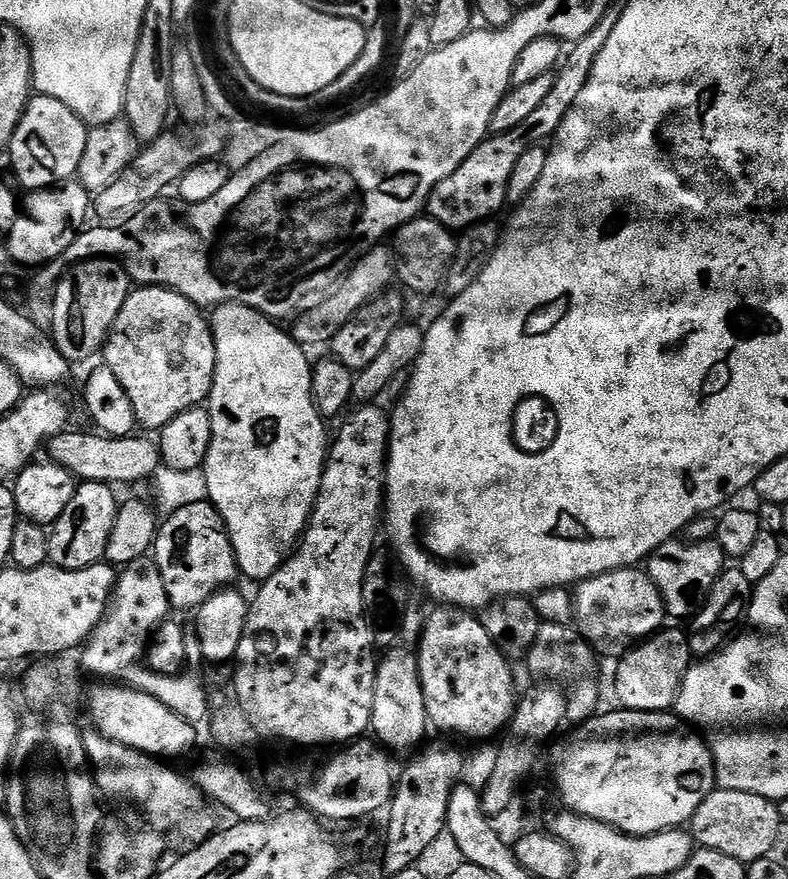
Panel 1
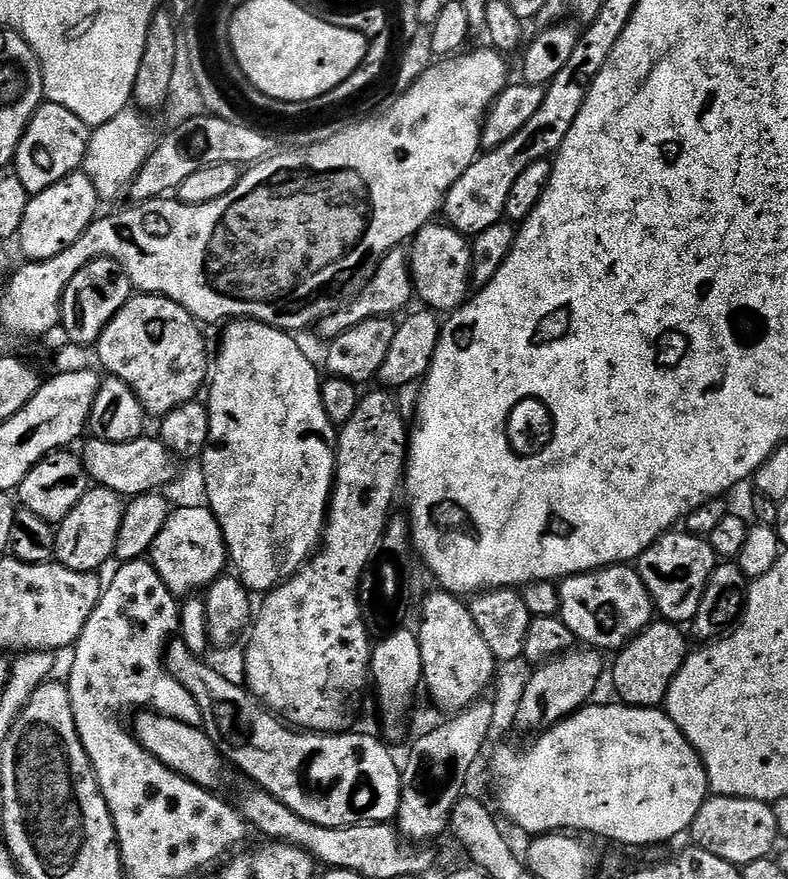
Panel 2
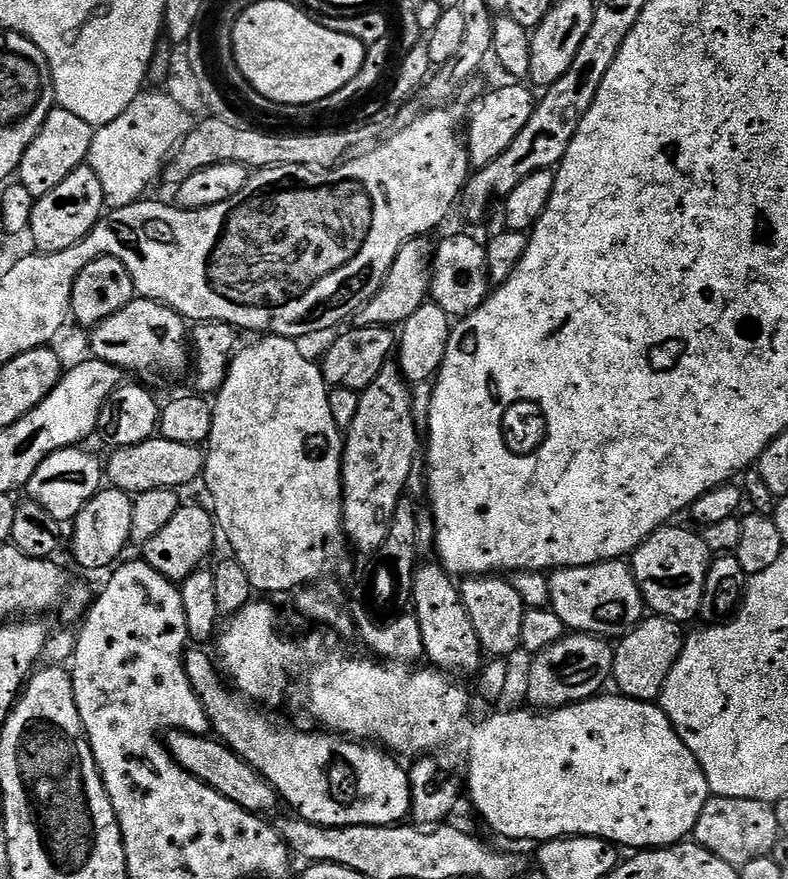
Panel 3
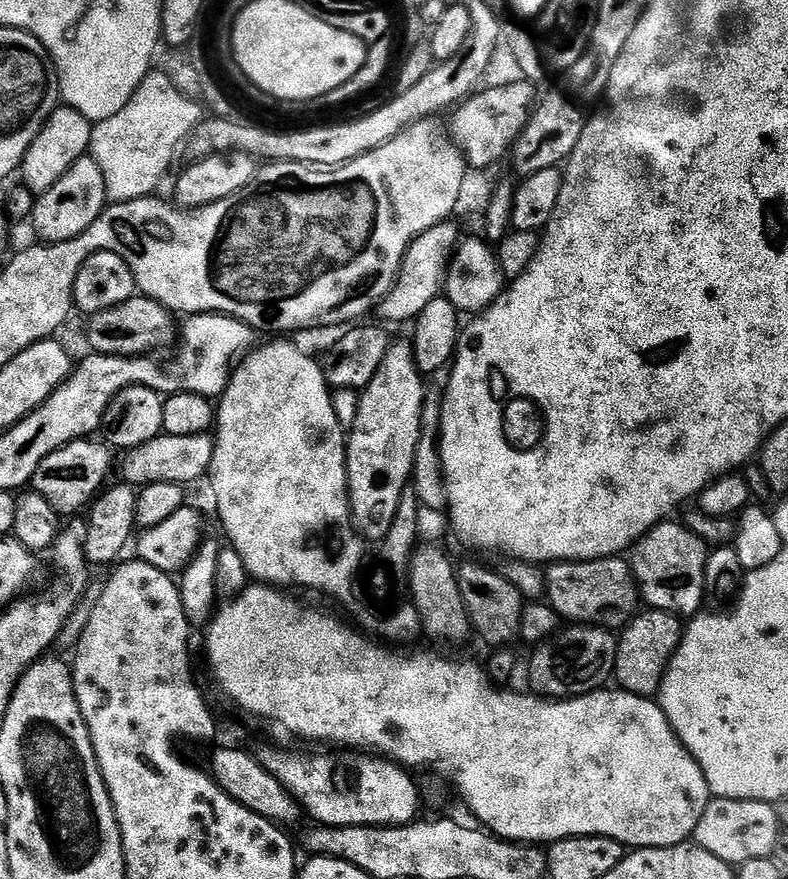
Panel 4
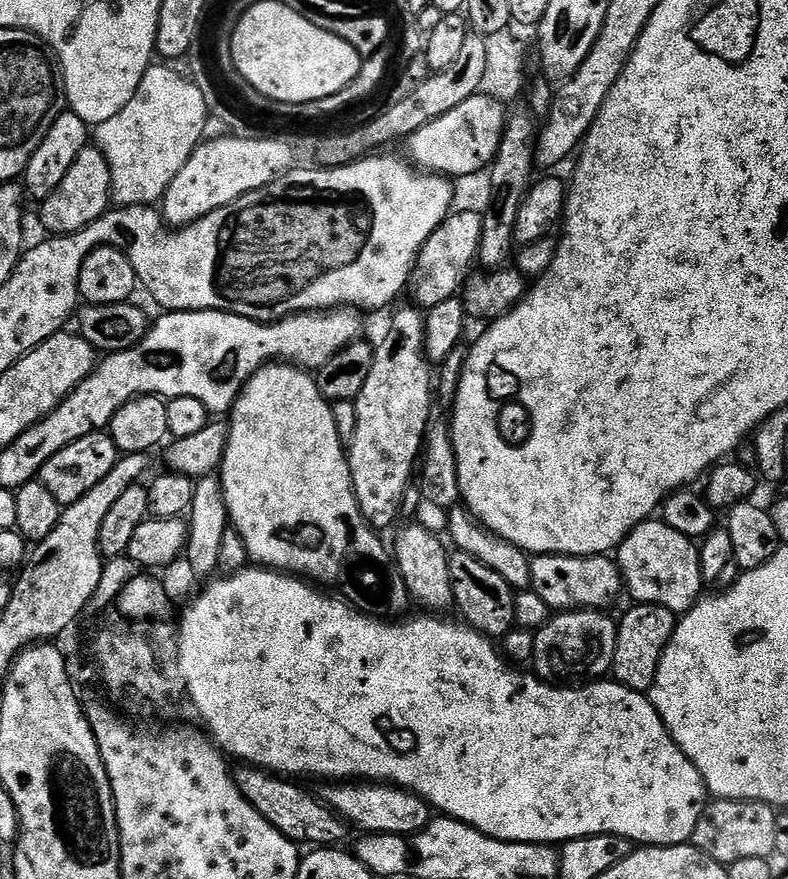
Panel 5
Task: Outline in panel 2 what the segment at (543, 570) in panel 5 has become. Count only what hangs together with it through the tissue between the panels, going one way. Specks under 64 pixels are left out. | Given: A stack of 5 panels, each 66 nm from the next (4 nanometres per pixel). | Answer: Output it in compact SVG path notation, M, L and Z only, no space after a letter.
M614 564L610 568L599 568L597 572L583 572L577 576L566 576L559 581L560 608L558 617L569 633L576 635L581 645L593 650L612 648L619 650L638 635L654 620L654 605L635 567L628 564Z

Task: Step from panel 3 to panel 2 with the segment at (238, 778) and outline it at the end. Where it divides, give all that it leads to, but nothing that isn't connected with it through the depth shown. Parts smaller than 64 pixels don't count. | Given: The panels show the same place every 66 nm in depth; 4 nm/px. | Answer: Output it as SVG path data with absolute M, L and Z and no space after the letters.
M151 710L137 711L135 716L136 721L130 724L131 731L141 746L150 754L154 754L154 758L158 758L158 762L162 762L170 771L177 772L182 778L194 782L199 788L220 790L229 769L218 746L214 746L214 742L204 732L203 727L178 722L161 712Z

